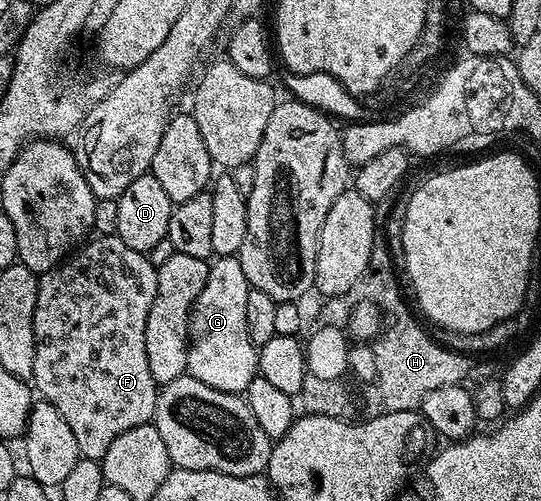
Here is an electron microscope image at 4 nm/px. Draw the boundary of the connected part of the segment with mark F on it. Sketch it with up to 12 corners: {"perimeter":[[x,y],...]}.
{"perimeter":[[114,235],[38,279],[34,373],[85,459],[152,423],[156,266]]}

